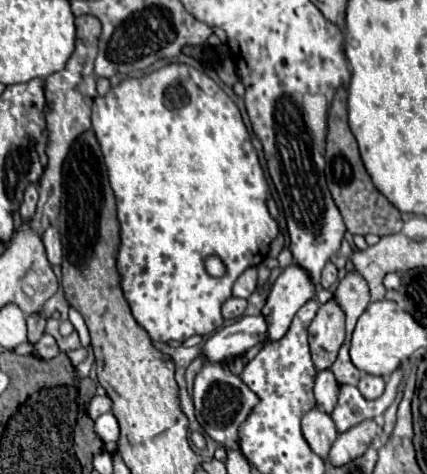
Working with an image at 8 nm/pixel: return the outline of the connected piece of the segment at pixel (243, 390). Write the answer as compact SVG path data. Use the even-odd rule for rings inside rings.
M204 361L200 373L194 379L194 389L192 389L192 399L196 407L196 419L204 427L204 431L218 443L230 449L238 449L238 429L252 407L256 405L258 397L244 385L244 381L236 375L230 373L226 363L210 363Z

